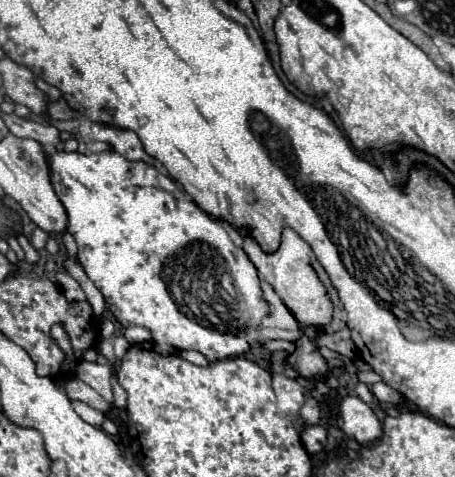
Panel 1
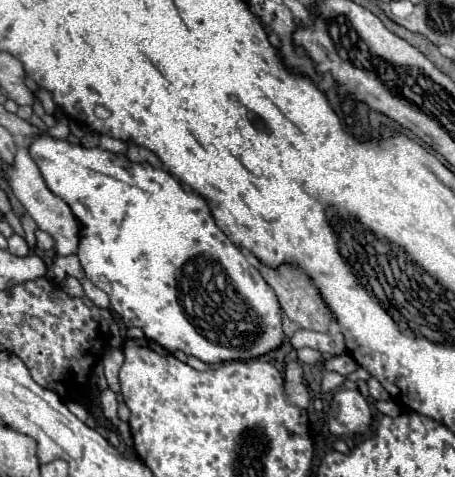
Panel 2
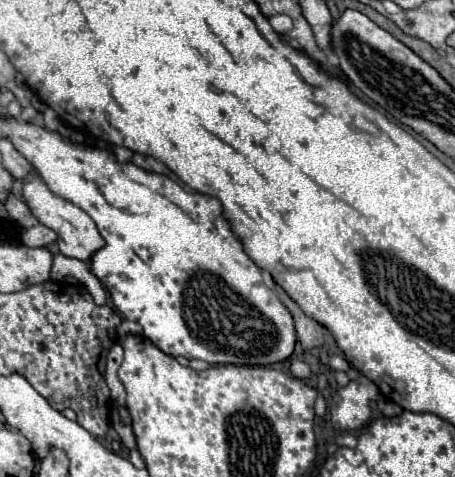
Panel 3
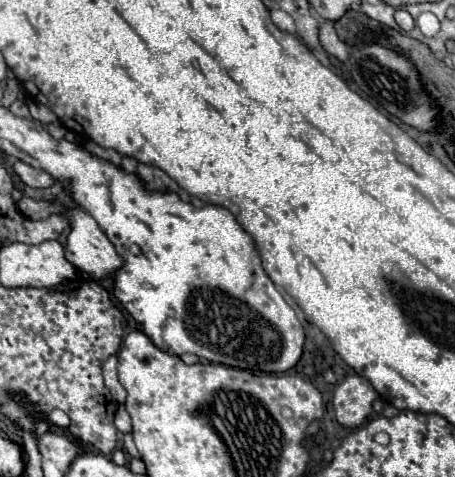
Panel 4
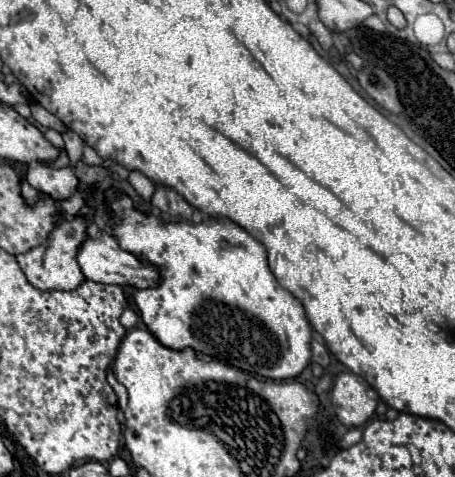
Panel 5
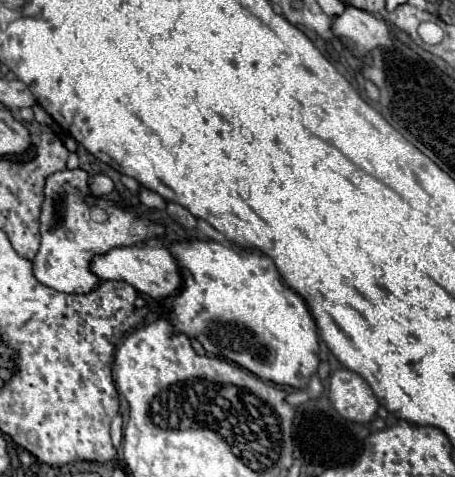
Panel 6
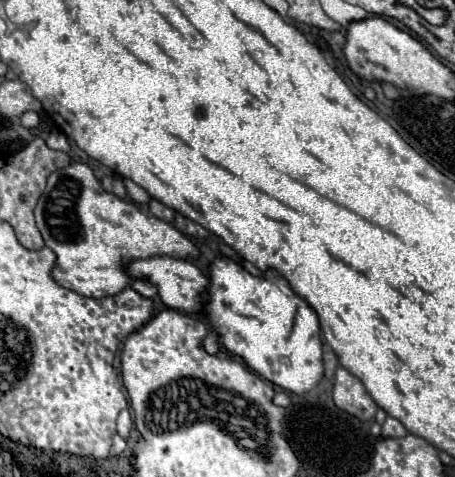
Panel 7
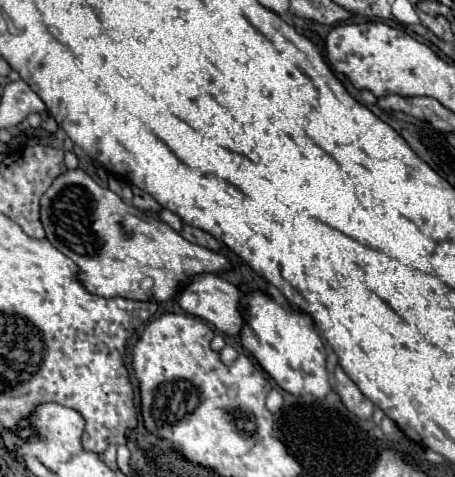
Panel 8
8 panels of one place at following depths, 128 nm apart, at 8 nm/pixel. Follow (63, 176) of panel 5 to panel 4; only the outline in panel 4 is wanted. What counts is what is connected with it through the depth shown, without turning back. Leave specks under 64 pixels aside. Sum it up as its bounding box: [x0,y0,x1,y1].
[14,162,56,188]

